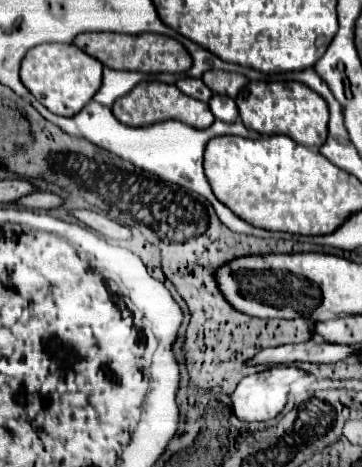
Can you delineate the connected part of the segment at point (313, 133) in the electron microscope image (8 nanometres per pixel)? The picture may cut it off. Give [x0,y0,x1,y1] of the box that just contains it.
[236,82,328,148]

